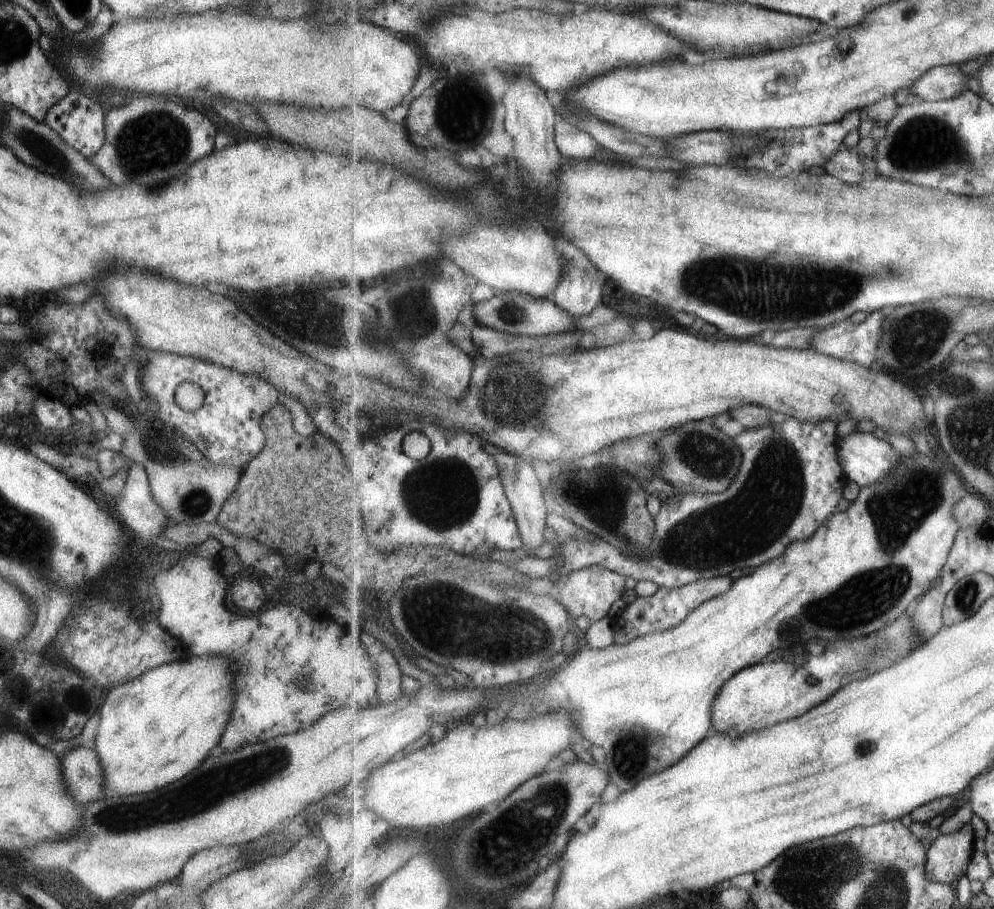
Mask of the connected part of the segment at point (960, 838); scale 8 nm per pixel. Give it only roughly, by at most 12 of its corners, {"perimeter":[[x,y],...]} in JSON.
{"perimeter":[[965,824],[929,848],[930,882],[958,882],[976,854],[976,828]]}

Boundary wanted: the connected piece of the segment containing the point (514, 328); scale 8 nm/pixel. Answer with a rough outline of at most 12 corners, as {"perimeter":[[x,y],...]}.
{"perimeter":[[496,291],[477,325],[531,337],[576,330],[551,296]]}

